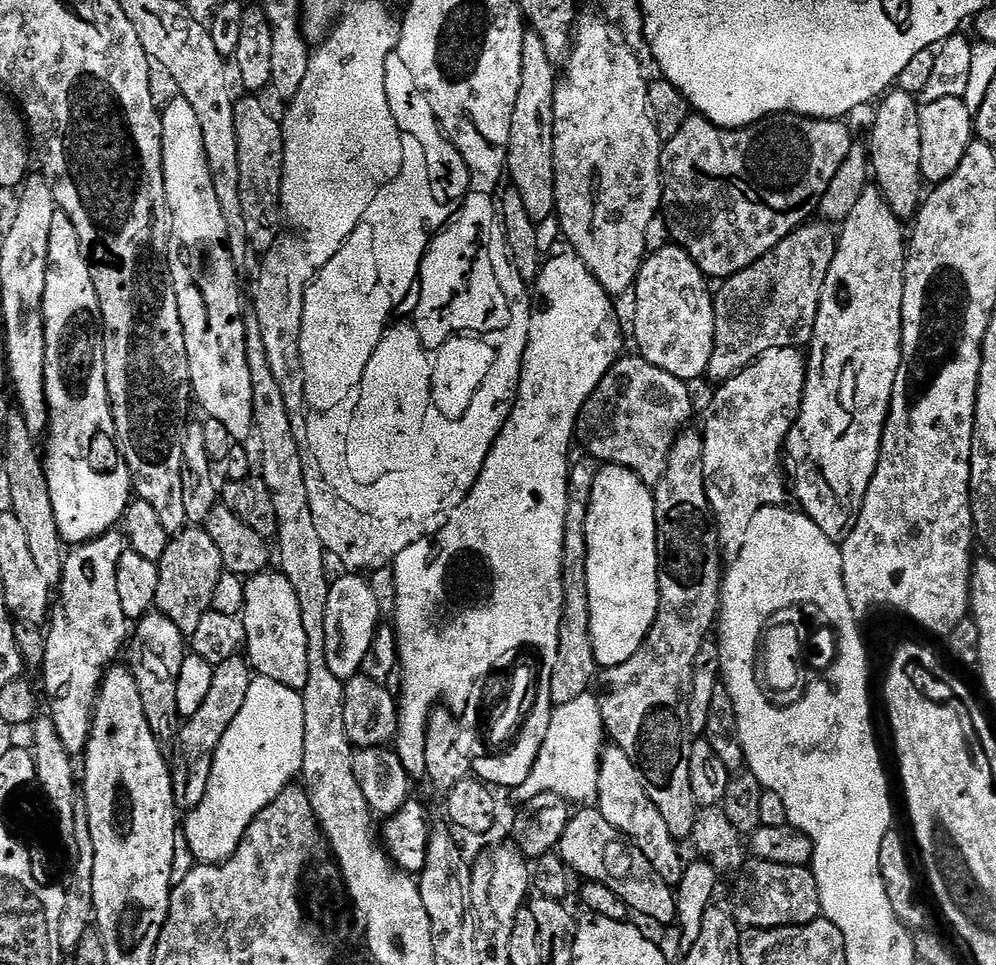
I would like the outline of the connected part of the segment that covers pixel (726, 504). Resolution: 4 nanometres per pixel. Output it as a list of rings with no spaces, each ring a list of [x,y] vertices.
[[[799,347],[766,350],[766,354],[758,357],[753,364],[747,364],[741,372],[723,381],[704,412],[704,489],[715,535],[716,532],[720,535],[718,551],[725,561],[736,560],[742,554],[746,530],[758,510],[785,503],[786,468],[782,463],[784,441],[788,439],[788,431],[794,427],[800,413],[807,373],[806,356]]]

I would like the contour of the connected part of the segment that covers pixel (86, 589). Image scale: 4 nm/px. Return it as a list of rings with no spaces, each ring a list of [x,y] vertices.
[[[113,530],[75,545],[64,556],[64,573],[58,585],[60,601],[57,604],[55,601],[50,612],[42,672],[44,692],[48,695],[47,711],[62,746],[73,758],[79,757],[88,745],[96,694],[105,672],[113,667],[115,660],[112,659],[119,652],[121,655],[130,636],[130,622],[122,614],[122,602],[118,602],[116,578],[118,558],[122,558],[125,550],[123,531]]]

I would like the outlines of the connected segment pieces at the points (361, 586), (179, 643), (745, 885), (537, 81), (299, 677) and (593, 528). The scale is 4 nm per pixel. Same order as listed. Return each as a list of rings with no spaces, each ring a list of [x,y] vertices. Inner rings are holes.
[[[342,574],[328,585],[326,598],[326,662],[333,670],[339,669],[340,660],[363,662],[372,650],[372,638],[381,619],[380,606],[375,601],[369,581],[360,574]]]
[[[153,610],[135,621],[126,656],[127,652],[127,663],[138,682],[138,694],[142,694],[146,722],[150,722],[150,730],[161,745],[171,745],[178,728],[178,670],[182,670],[186,655],[186,637],[180,633],[178,626],[174,626],[174,622],[170,622],[170,618]]]
[[[749,859],[735,877],[730,915],[741,930],[749,928],[789,928],[821,919],[820,895],[811,867],[782,866],[778,862]]]
[[[528,30],[522,42],[522,86],[518,102],[514,102],[514,118],[510,126],[507,175],[522,194],[526,214],[534,221],[554,215],[556,210],[556,175],[554,174],[554,94],[558,79],[557,65],[553,64],[542,38]]]
[[[265,570],[257,576],[247,577],[245,602],[242,613],[246,659],[256,676],[274,678],[282,686],[290,686],[303,693],[310,678],[310,658],[306,630],[302,627],[302,610],[294,586],[279,570]]]
[[[603,465],[594,478],[586,514],[586,586],[590,594],[590,634],[601,669],[622,666],[642,646],[660,605],[656,497],[630,470]]]

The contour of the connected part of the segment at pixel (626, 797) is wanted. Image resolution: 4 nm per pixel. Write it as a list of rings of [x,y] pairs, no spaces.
[[[608,746],[600,754],[600,773],[598,774],[598,794],[595,803],[600,813],[624,836],[632,841],[639,850],[643,860],[652,864],[652,869],[667,884],[676,886],[680,881],[681,872],[686,864],[682,859],[681,845],[670,834],[666,827],[666,818],[658,814],[658,806],[650,802],[650,794],[646,794],[644,780],[639,770],[630,762],[630,758],[621,748]]]

